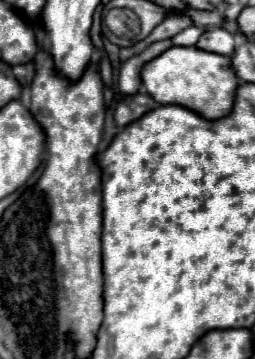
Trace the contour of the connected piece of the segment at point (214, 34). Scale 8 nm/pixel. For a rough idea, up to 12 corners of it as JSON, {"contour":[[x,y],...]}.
{"contour":[[206,30],[200,50],[230,56],[236,48],[234,36],[224,30]]}

